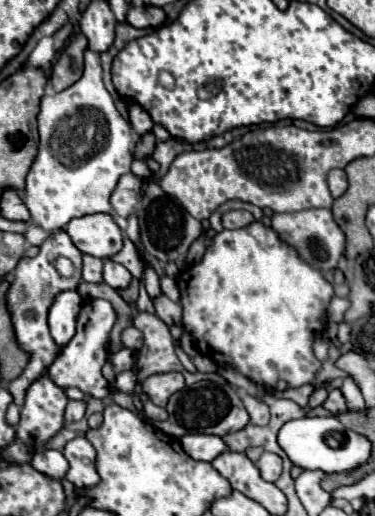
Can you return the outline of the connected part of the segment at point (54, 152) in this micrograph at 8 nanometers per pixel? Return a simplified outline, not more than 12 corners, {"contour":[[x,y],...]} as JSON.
{"contour":[[99,54],[41,102],[23,202],[55,232],[111,212],[135,130]]}

